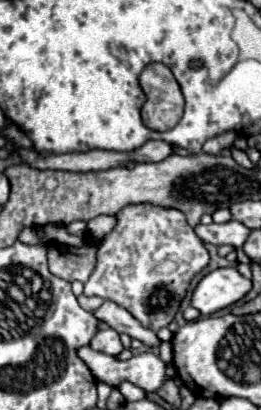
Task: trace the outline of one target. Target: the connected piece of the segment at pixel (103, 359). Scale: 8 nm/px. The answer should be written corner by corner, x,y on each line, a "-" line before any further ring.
84,346
78,350
78,356
88,364
98,380
104,380
110,386
118,386
120,382
128,380
146,392
156,392
168,378
166,362
152,352
142,352
130,360
120,360
118,356
96,352
90,346

